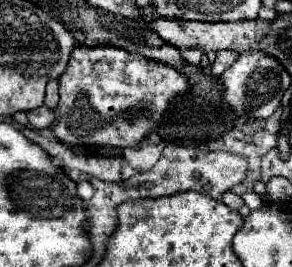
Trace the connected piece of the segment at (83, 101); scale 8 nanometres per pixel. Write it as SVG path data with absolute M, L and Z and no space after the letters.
M106 45L90 47L74 47L66 71L60 75L60 101L54 109L56 121L52 125L52 133L58 141L72 145L88 139L88 145L104 145L104 147L136 147L140 145L148 133L156 131L158 121L162 121L170 101L178 97L178 93L186 93L186 77L178 73L178 69L170 69L170 65L162 65L160 61L146 61L146 57L138 57L126 49L114 49Z

